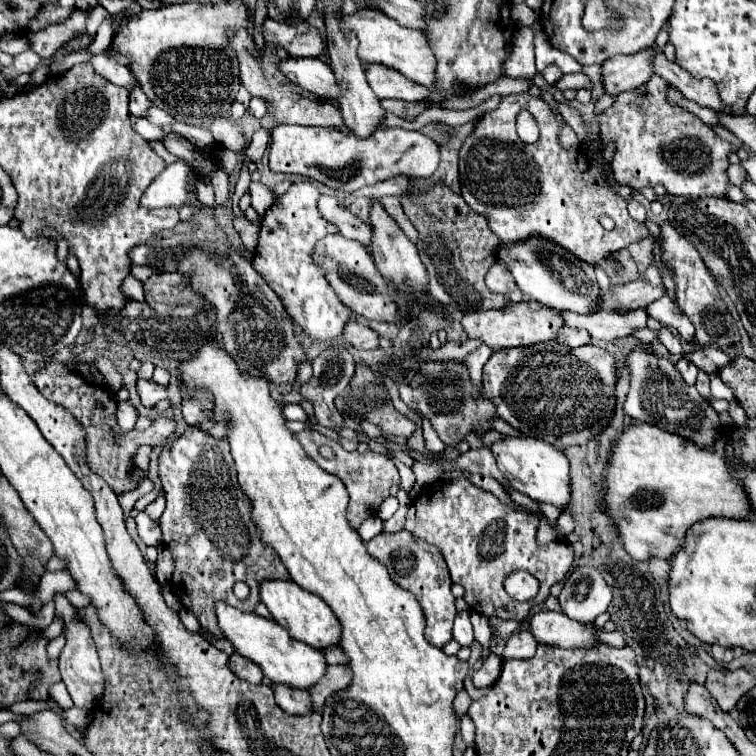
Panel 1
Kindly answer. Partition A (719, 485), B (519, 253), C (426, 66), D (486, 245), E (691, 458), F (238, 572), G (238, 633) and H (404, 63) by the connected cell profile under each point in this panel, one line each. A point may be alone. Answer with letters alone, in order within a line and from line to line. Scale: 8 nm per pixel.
A E
B
C H
D
F
G

